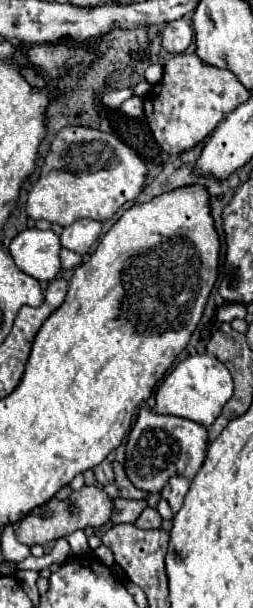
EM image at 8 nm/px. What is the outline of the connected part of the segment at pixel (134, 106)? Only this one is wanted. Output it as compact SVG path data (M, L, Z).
M138 96L128 98L124 104L120 104L118 112L128 118L140 118L142 116L142 98L138 98Z

